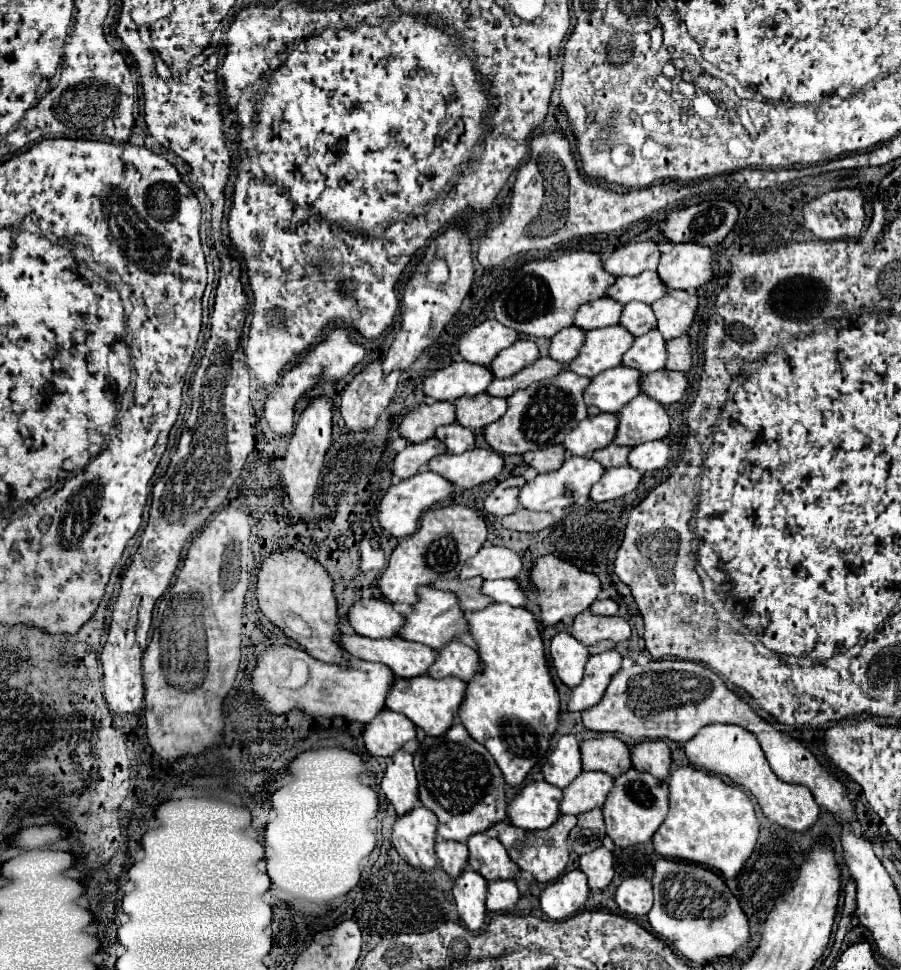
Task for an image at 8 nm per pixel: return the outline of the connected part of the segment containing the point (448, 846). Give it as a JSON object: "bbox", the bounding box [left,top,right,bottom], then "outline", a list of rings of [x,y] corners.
{"bbox":[436,840,468,878],"outline":[[[438,840],[436,842],[436,856],[440,866],[454,878],[464,872],[468,866],[468,846],[462,842],[448,842],[448,840]]]}

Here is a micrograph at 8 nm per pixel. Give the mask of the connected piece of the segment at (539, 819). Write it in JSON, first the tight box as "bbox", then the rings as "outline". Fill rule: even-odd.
{"bbox":[508,782,562,830],"outline":[[[530,782],[508,804],[510,822],[524,830],[544,830],[560,818],[562,790],[548,782]]]}

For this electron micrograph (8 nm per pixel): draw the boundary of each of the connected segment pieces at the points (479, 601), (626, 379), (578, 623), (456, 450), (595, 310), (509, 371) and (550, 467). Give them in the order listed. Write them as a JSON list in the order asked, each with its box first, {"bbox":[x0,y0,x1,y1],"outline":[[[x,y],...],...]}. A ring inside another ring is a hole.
[{"bbox":[434,576,494,610],"outline":[[[480,576],[478,578],[470,578],[470,580],[460,580],[460,578],[454,578],[454,580],[436,580],[434,588],[440,588],[440,590],[452,590],[460,596],[460,606],[462,610],[482,610],[486,608],[488,604],[494,604],[494,600],[486,594],[482,594],[482,580]]]},{"bbox":[584,366,642,412],"outline":[[[618,366],[596,376],[584,392],[588,406],[598,406],[602,412],[620,412],[636,394],[640,394],[642,372],[628,366]]]},{"bbox":[572,610,630,644],"outline":[[[590,610],[578,614],[572,624],[572,636],[582,644],[596,644],[600,640],[628,640],[630,638],[630,624],[620,616],[598,616]]]},{"bbox":[436,424,476,454],"outline":[[[448,424],[448,426],[440,426],[436,430],[436,438],[442,440],[448,448],[448,452],[452,454],[462,454],[470,448],[474,448],[476,436],[472,430],[460,426],[460,424]]]},{"bbox":[576,296,624,330],"outline":[[[604,296],[600,300],[584,304],[576,314],[576,326],[584,330],[614,326],[620,322],[620,312],[624,310],[624,304],[612,300],[610,296]]]},{"bbox":[490,338,540,378],"outline":[[[520,338],[510,348],[504,348],[496,356],[496,360],[492,360],[490,370],[494,372],[496,378],[508,378],[508,376],[514,376],[516,372],[520,372],[522,368],[526,368],[528,364],[532,364],[538,358],[540,358],[538,346],[532,340]]]},{"bbox":[522,444,566,474],"outline":[[[560,444],[560,446],[536,450],[536,452],[526,452],[522,458],[528,466],[536,468],[540,474],[546,474],[546,472],[554,472],[556,468],[560,468],[564,464],[566,448]]]}]

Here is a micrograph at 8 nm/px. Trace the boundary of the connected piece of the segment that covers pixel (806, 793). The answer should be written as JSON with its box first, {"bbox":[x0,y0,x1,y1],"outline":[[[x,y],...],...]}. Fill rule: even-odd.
{"bbox":[684,724,818,832],"outline":[[[708,724],[690,742],[684,744],[684,752],[696,768],[726,776],[734,784],[750,790],[770,822],[792,832],[806,832],[818,820],[818,806],[810,790],[778,780],[776,774],[770,770],[770,764],[752,732],[736,724]]]}

